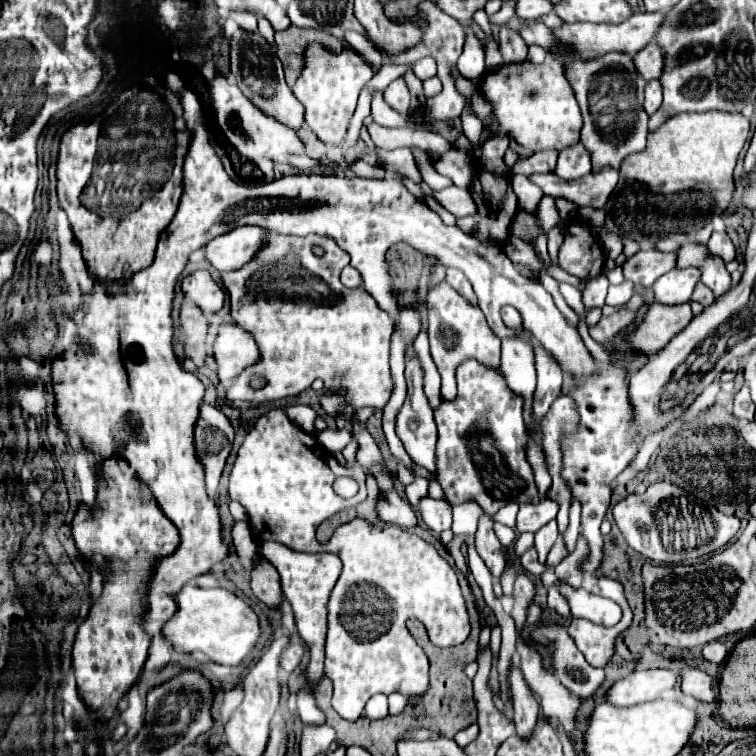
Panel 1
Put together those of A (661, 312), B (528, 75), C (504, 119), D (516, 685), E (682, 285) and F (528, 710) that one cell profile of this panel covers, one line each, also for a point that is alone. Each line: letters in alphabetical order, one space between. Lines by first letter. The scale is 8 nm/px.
A
B C
D F
E

